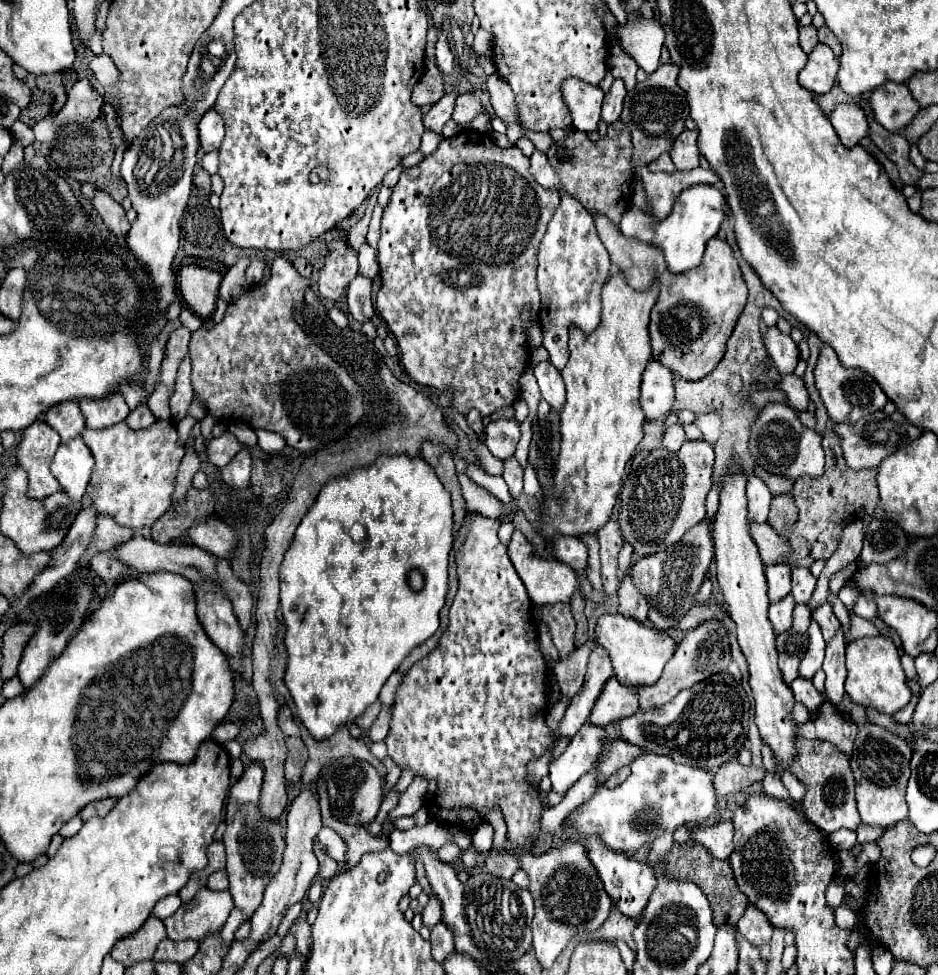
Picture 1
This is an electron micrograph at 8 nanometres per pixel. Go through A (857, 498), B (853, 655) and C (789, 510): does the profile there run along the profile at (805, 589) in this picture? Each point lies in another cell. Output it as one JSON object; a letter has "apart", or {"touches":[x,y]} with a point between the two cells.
{"A":{"touches":[800,566]},"B":"apart","C":"apart"}

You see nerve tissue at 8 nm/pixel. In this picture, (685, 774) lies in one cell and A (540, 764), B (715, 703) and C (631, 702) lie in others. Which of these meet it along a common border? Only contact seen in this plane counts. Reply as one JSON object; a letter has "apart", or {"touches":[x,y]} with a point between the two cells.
{"A":"apart","B":{"touches":[676,760]},"C":"apart"}

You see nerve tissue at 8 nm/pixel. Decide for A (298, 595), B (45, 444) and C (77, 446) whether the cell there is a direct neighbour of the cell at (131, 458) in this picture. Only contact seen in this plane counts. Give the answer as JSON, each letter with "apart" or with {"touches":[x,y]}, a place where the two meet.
{"A":"apart","B":"apart","C":{"touches":[94,462]}}

